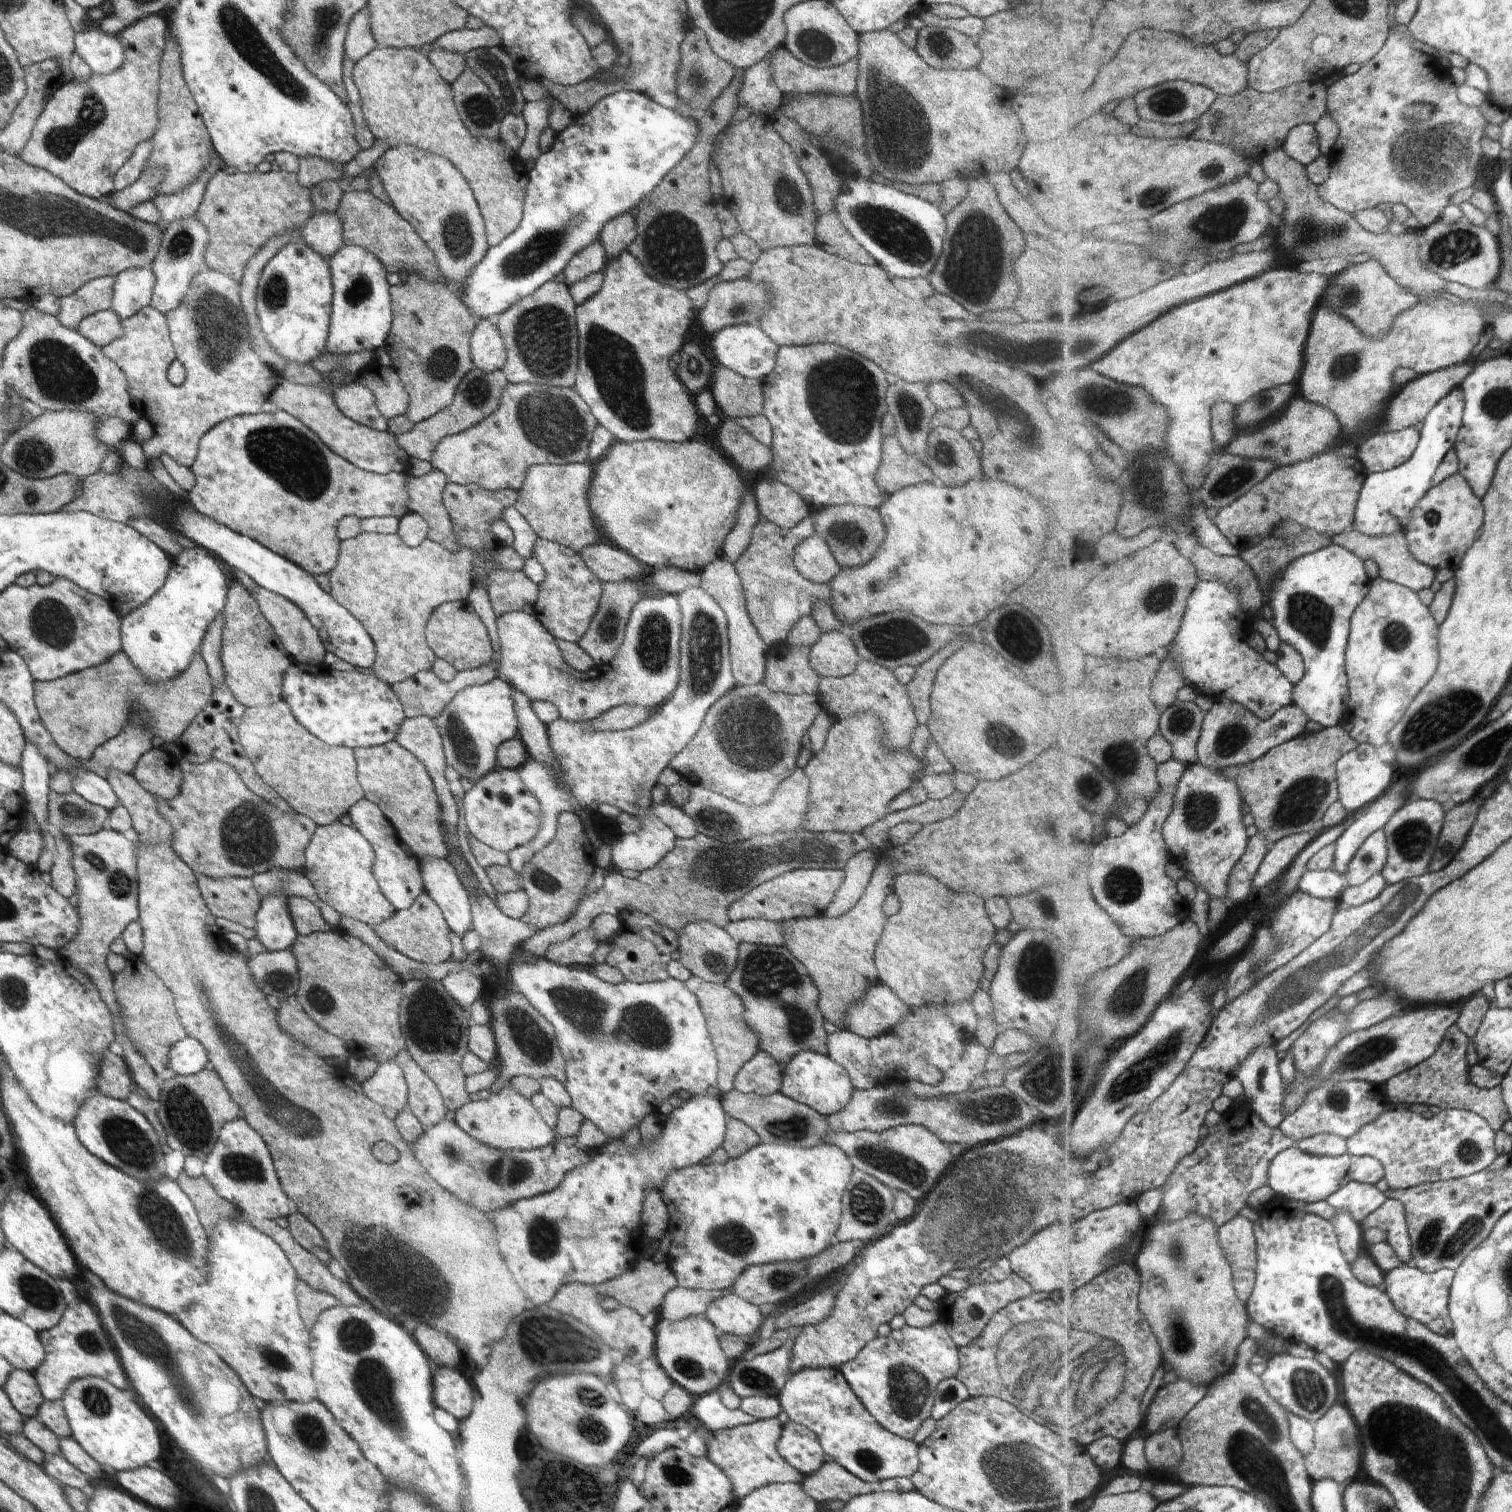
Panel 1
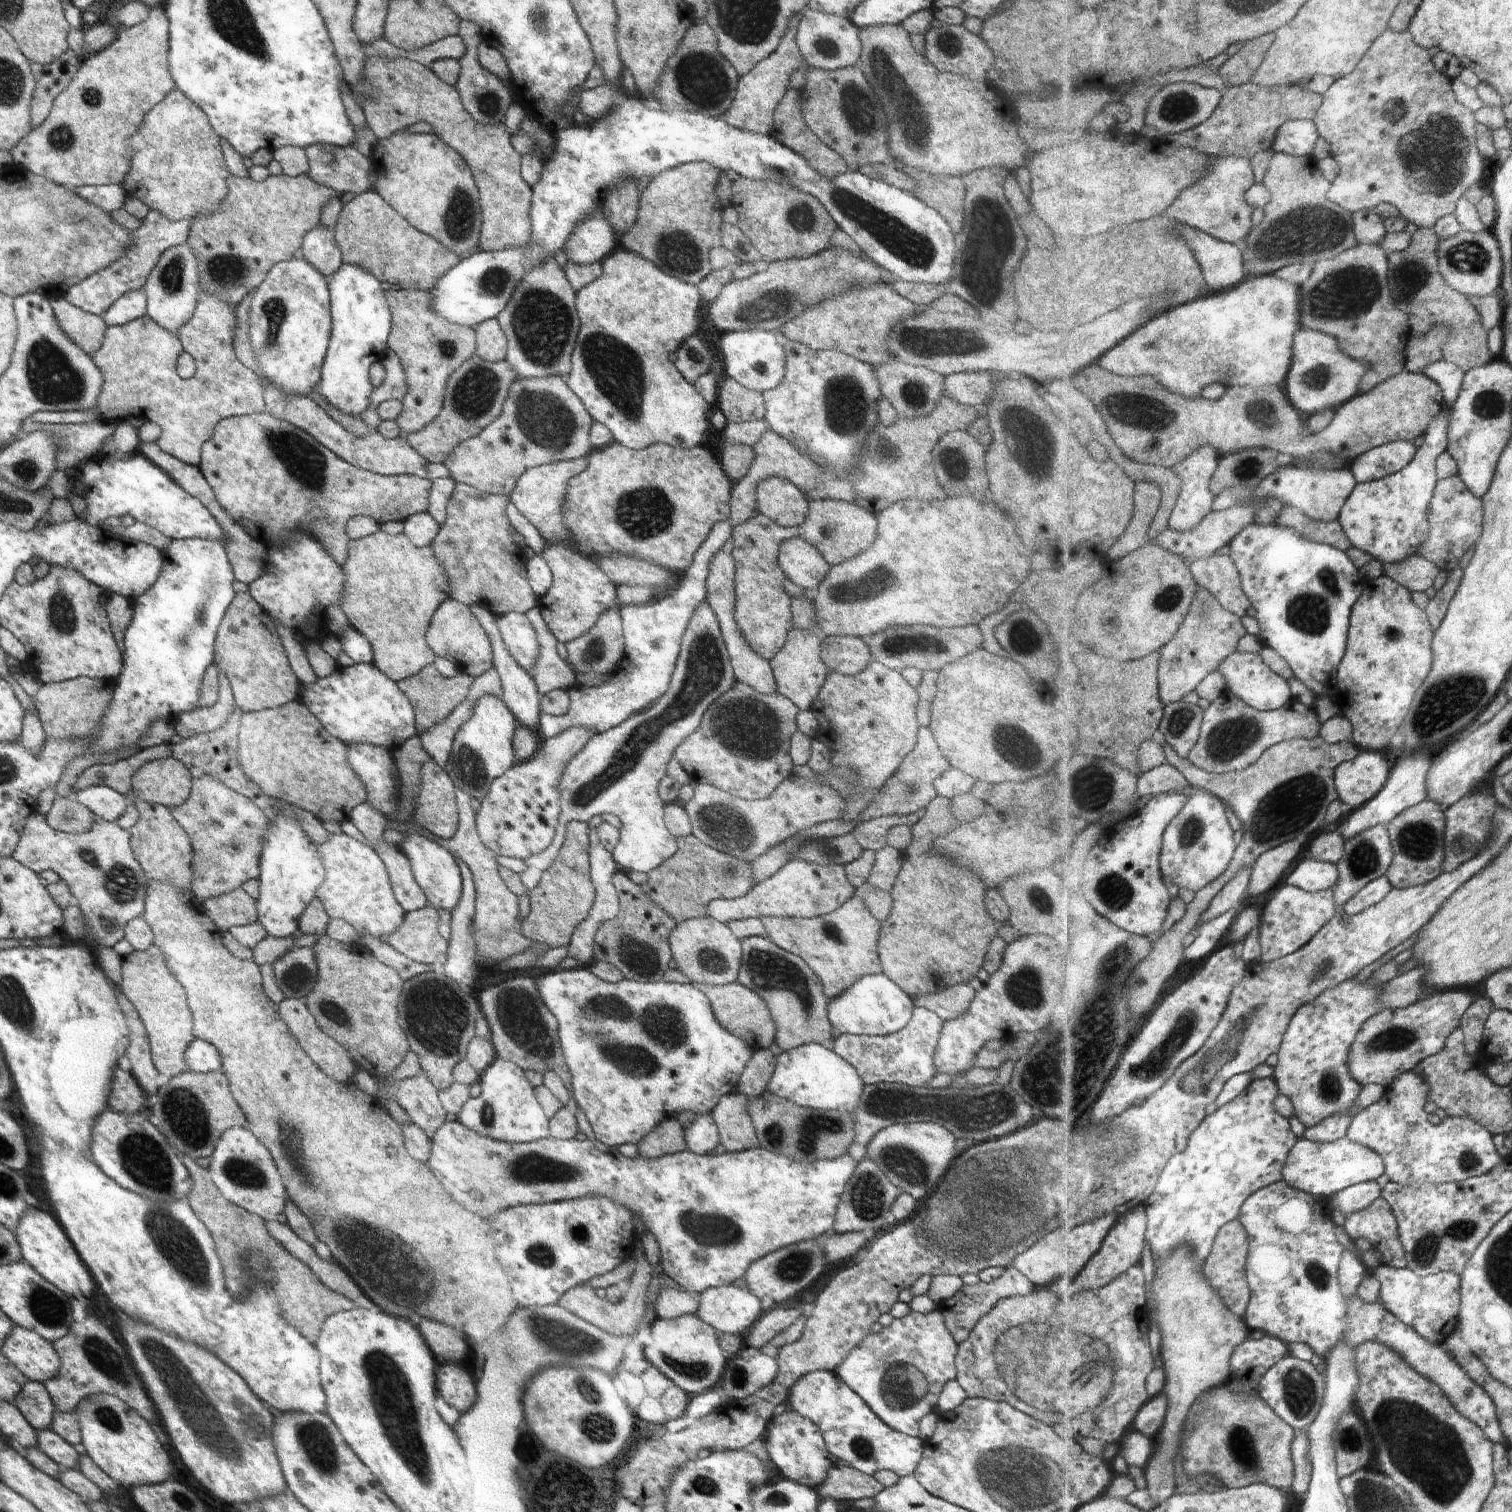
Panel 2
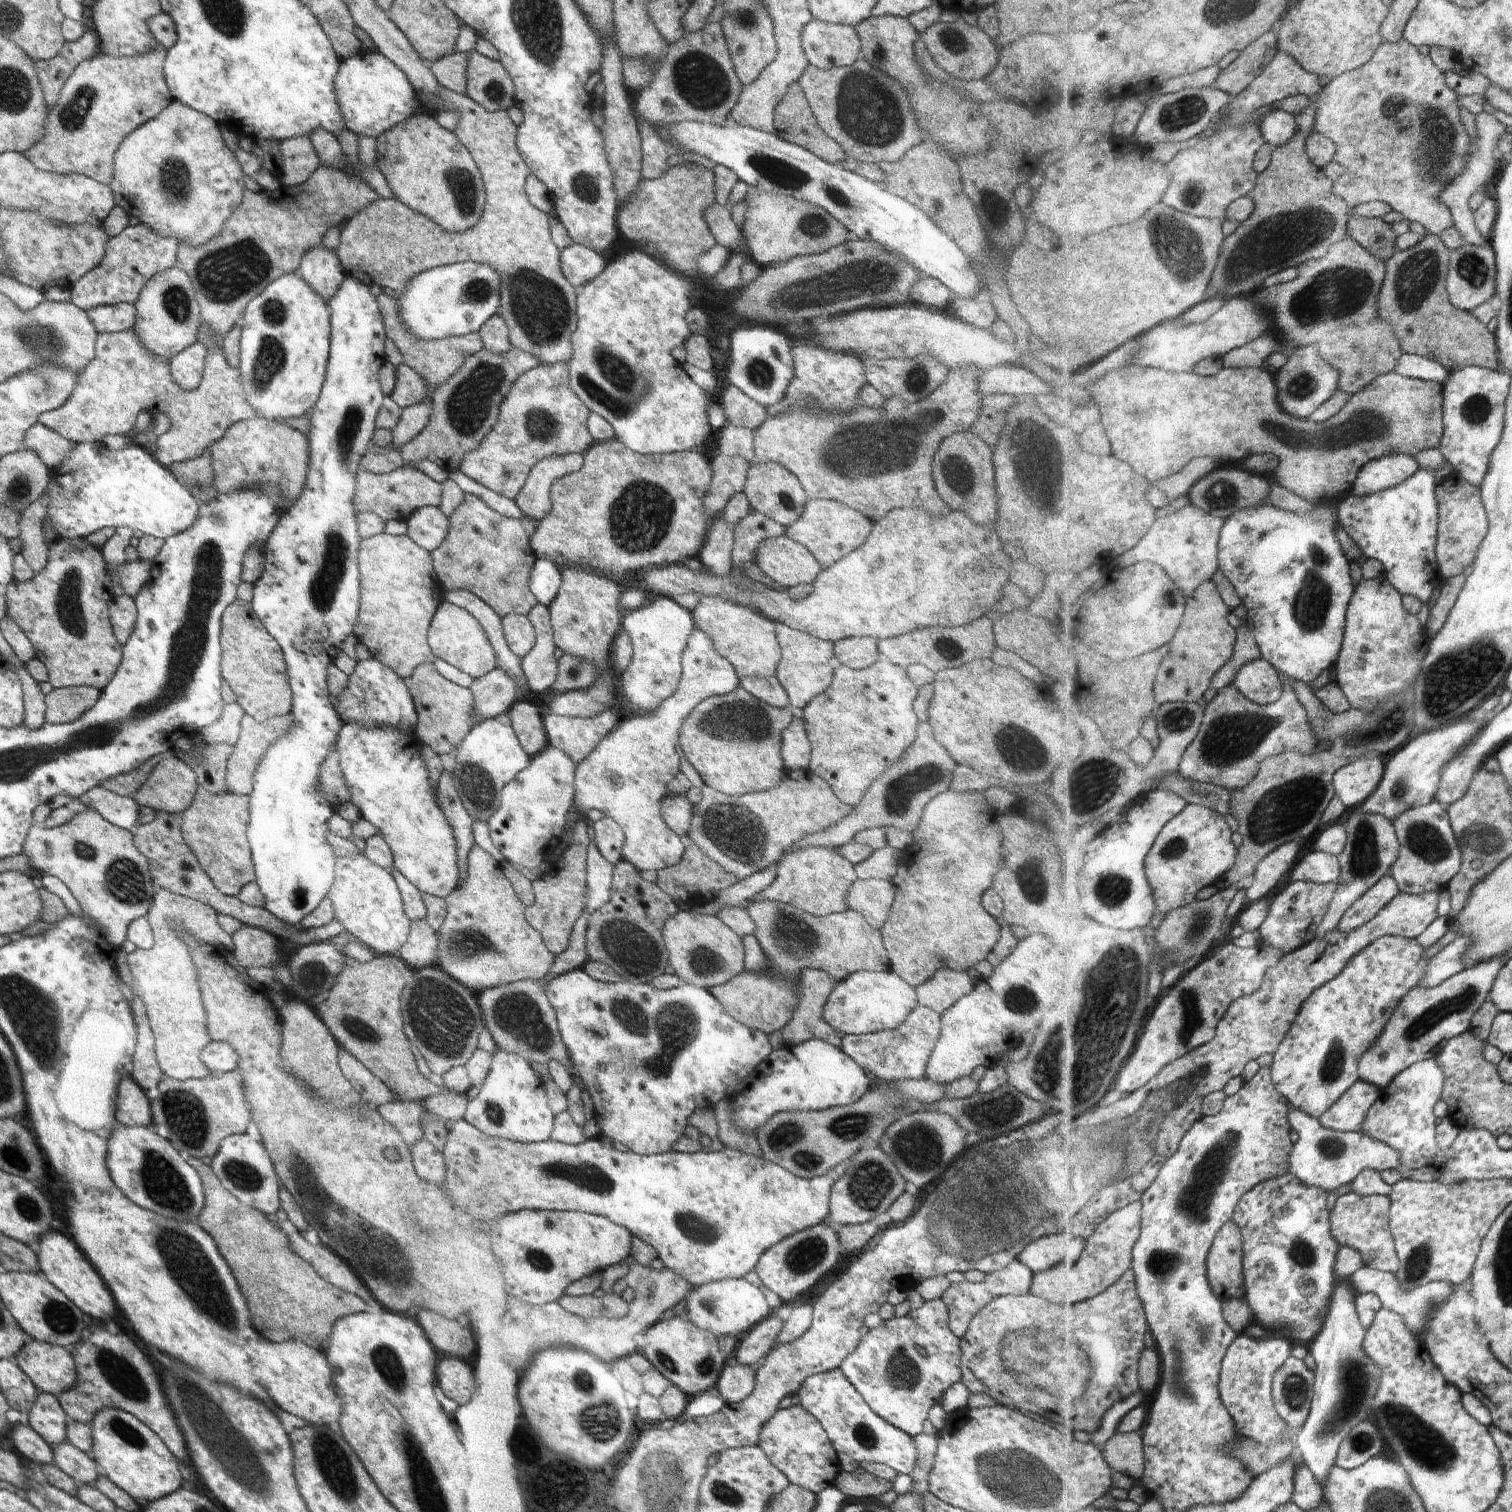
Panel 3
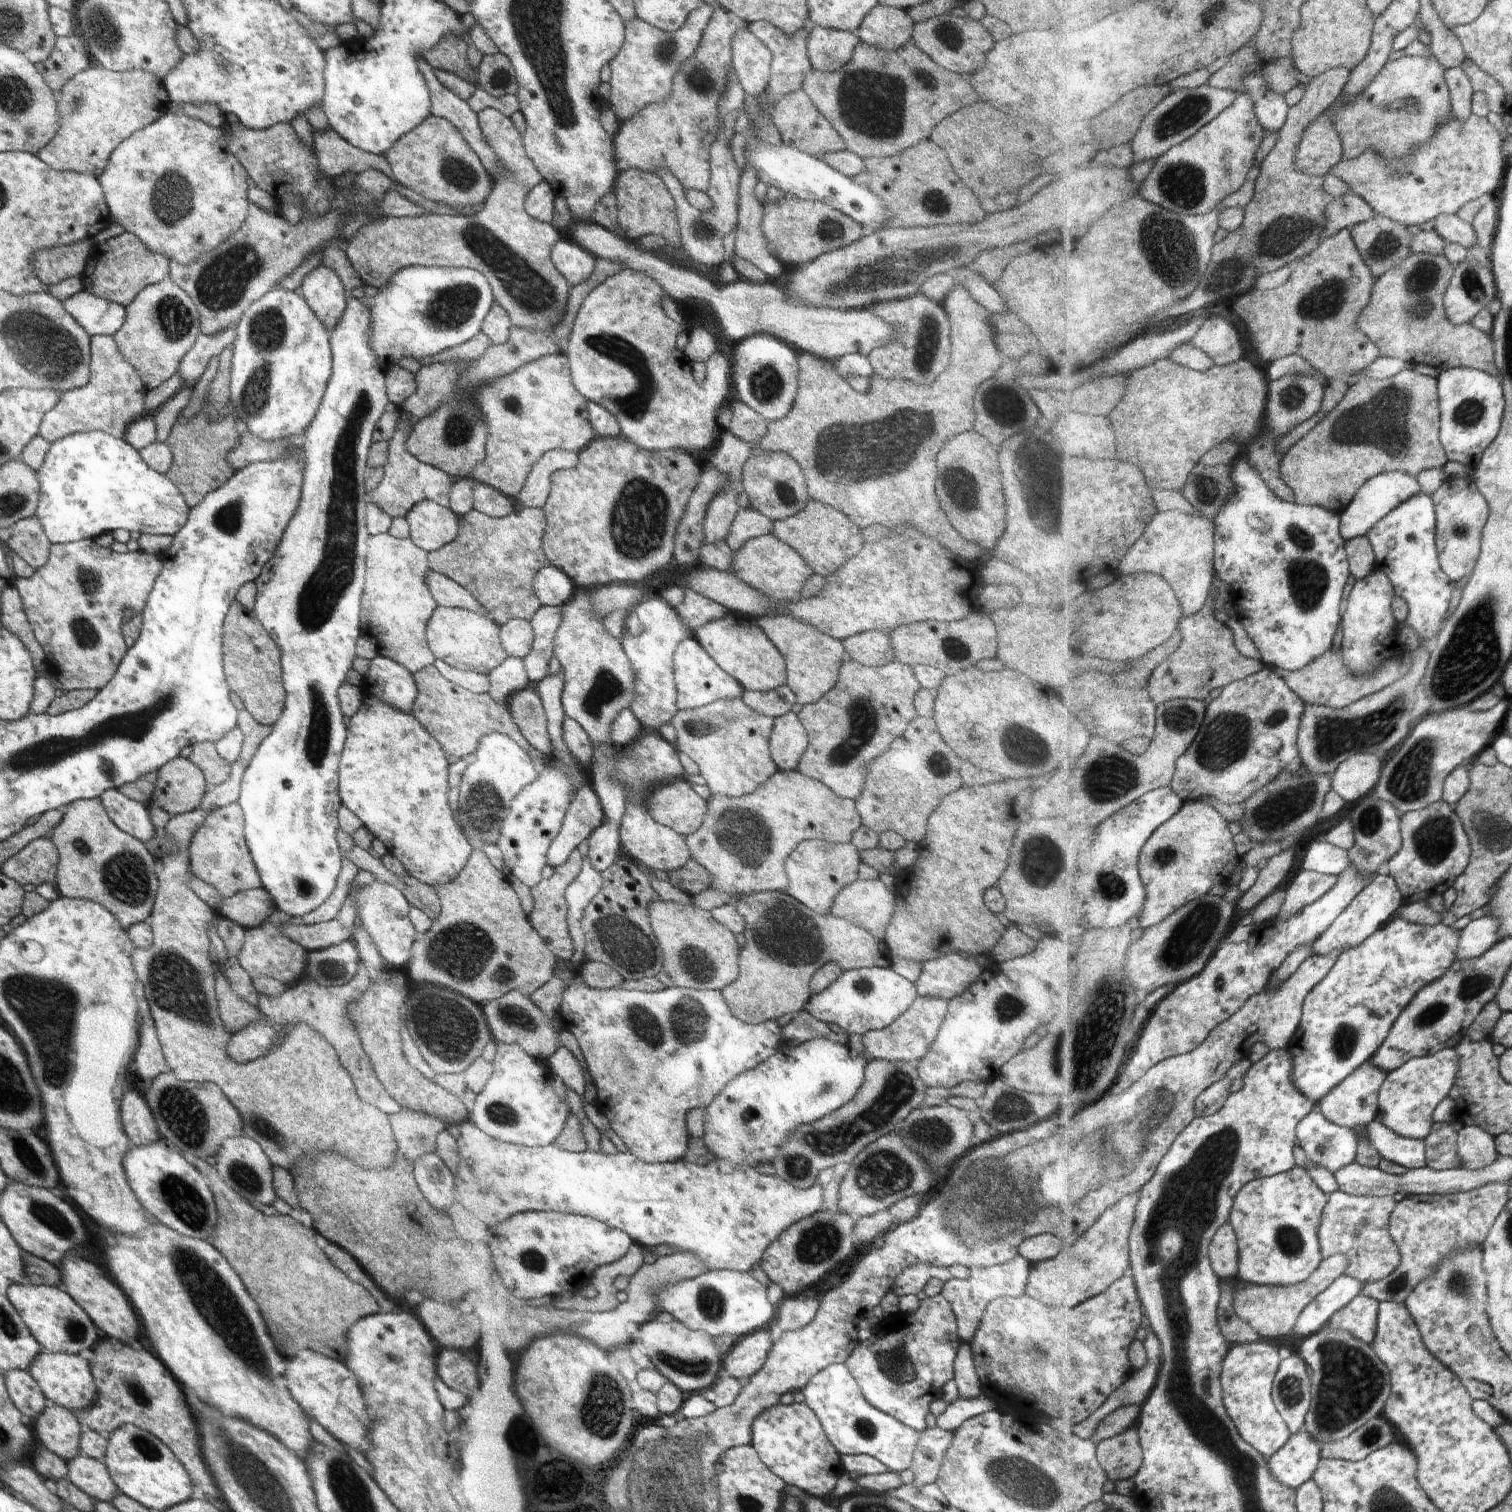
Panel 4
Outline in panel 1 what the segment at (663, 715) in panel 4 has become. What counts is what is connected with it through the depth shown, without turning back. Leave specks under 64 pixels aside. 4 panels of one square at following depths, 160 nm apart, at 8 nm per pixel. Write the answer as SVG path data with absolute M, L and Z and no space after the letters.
M664 594L661 598L652 595L640 600L632 608L624 641L612 661L583 672L564 662L556 638L534 614L508 612L496 620L500 640L498 675L531 702L554 704L559 718L568 722L594 720L624 704L659 708L680 684L681 617L676 595Z

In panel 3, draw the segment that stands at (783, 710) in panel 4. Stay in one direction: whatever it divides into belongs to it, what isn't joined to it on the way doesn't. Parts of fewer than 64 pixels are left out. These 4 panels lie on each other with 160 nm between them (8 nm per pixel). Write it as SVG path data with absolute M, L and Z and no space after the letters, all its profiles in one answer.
M740 677L740 686L754 695L758 700L776 707L777 709L791 708L791 702L786 690L774 677L765 679L751 679L750 677Z

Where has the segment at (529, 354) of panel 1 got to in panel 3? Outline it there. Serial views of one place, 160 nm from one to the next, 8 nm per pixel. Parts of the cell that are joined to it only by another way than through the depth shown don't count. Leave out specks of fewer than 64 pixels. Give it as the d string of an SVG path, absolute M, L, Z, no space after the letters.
M441 86L439 98L434 101L418 99L422 112L436 115L436 112L458 110L460 122L453 133L468 149L479 168L486 198L480 220L467 231L451 233L439 227L433 220L422 213L413 211L396 199L378 199L365 209L356 213L342 226L341 241L335 250L343 269L348 274L367 286L378 284L397 293L403 291L411 278L421 272L442 265L476 261L493 268L500 279L500 306L498 315L506 321L509 339L514 347L533 354L542 363L568 363L572 358L571 336L577 327L576 288L568 282L561 271L558 247L550 237L548 214L534 208L528 200L525 184L531 174L528 165L522 160L516 146L517 126L508 116L507 111L488 112L466 95L459 95Z

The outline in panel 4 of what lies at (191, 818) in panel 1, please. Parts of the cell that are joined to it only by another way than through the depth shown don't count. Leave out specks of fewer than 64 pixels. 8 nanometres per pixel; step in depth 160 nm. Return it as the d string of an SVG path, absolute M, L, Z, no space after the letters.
M238 802L208 810L204 822L198 828L194 828L188 850L192 874L202 882L210 884L212 888L216 888L216 892L222 898L226 899L244 890L262 887L245 840L244 812Z

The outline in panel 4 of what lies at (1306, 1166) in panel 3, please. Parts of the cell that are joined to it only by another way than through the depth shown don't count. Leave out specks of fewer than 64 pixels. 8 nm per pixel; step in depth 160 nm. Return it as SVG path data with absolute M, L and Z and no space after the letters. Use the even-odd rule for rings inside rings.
M1315 1110L1311 1115L1304 1118L1303 1123L1299 1125L1299 1140L1301 1146L1308 1154L1308 1164L1324 1166L1332 1174L1338 1174L1346 1167L1351 1167L1358 1160L1360 1152L1360 1138L1355 1129L1338 1125L1328 1120L1321 1110ZM1382 1121L1374 1127L1380 1156L1408 1169L1428 1167L1426 1140L1414 1140L1400 1136L1388 1129Z

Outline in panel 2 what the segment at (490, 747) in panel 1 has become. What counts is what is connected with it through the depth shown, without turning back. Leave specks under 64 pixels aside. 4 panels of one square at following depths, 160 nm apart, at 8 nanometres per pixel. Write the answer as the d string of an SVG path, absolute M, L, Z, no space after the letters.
M492 694L480 696L472 706L470 720L460 724L460 730L454 736L450 757L444 771L455 788L464 790L471 798L482 800L488 794L492 780L502 776L512 768L517 760L512 748L512 740L518 724L503 699Z

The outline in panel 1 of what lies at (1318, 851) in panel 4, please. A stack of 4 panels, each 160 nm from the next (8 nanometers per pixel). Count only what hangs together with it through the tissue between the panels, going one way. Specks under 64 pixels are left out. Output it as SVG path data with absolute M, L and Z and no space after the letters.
M1334 869L1314 872L1309 870L1300 882L1300 889L1322 900L1342 902L1342 896L1347 889L1347 881L1345 876Z

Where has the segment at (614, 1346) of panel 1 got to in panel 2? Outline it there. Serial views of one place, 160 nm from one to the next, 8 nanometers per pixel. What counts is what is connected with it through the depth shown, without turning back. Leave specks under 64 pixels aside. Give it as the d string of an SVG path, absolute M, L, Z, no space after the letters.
M638 1214L634 1217L634 1231L638 1236L638 1242L636 1242L636 1248L634 1248L634 1260L636 1260L636 1270L630 1280L630 1289L624 1294L624 1298L616 1304L608 1302L606 1299L602 1299L595 1293L594 1288L585 1286L584 1284L573 1287L571 1290L564 1292L558 1300L561 1308L564 1310L570 1310L570 1313L582 1318L584 1321L595 1325L600 1330L612 1334L612 1336L630 1336L634 1331L638 1330L643 1324L644 1316L646 1314L646 1290L648 1290L648 1282L654 1272L654 1267L648 1262L645 1256L644 1249L641 1244L640 1237L644 1234L644 1224L640 1220Z

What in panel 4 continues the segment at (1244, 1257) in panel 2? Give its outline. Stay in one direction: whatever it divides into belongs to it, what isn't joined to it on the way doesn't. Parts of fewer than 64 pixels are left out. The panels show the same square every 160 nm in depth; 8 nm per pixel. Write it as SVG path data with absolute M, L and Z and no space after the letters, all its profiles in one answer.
M1232 1222L1224 1224L1211 1246L1211 1260L1221 1280L1228 1281L1240 1274L1240 1238Z

